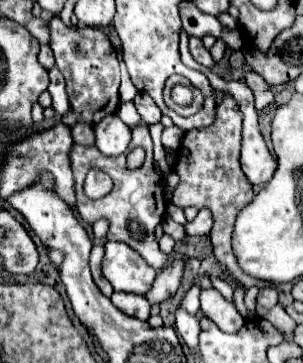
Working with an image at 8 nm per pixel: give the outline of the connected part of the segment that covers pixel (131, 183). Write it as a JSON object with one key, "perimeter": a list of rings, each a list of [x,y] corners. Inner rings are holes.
{"perimeter":[[[138,124],[132,128],[132,140],[127,150],[120,156],[104,156],[96,146],[82,146],[82,144],[74,144],[70,150],[70,166],[74,172],[74,180],[76,180],[76,210],[80,214],[80,218],[92,226],[96,220],[106,218],[110,228],[108,228],[108,236],[106,240],[120,240],[126,242],[130,248],[134,248],[152,268],[160,270],[168,256],[160,252],[158,242],[154,240],[154,230],[156,226],[162,222],[164,214],[166,214],[166,198],[164,198],[164,182],[162,176],[156,174],[154,170],[154,156],[152,156],[152,138],[150,138],[150,130],[144,124]],[[142,146],[146,150],[146,162],[140,170],[128,170],[126,168],[127,155],[132,151],[132,148]],[[90,168],[98,168],[102,172],[106,172],[114,186],[110,190],[110,194],[106,194],[100,200],[90,200],[86,198],[82,184],[86,178],[86,172]]]}

